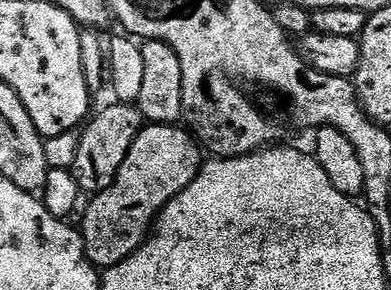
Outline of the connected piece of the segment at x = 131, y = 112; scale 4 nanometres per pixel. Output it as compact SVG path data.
M116 100L110 103L110 106L103 107L98 114L96 111L84 123L79 134L79 148L75 151L72 172L75 184L79 184L82 195L85 196L101 194L113 183L119 168L123 168L123 160L127 160L127 152L131 152L131 144L135 144L137 135L143 129L141 111L136 105Z

